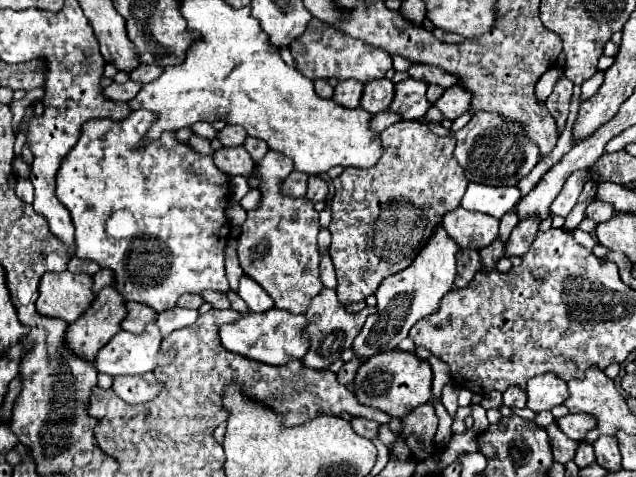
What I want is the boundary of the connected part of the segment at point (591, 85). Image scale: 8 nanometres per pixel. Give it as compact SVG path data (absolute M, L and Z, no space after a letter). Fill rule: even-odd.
M596 72L590 80L586 80L584 84L582 84L582 94L580 94L580 104L582 102L586 102L588 98L592 98L594 94L596 94L596 90L598 90L598 86L602 84L602 74L604 72Z

